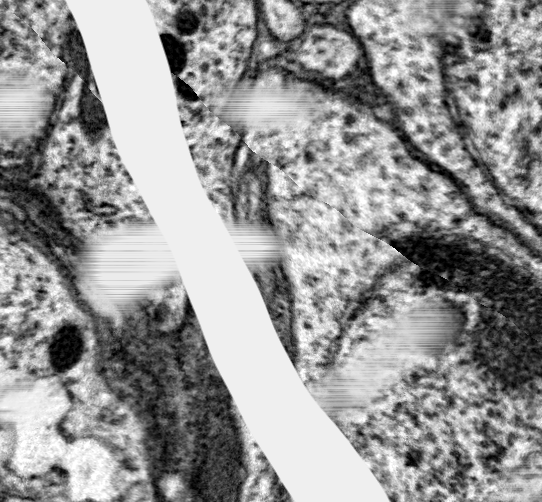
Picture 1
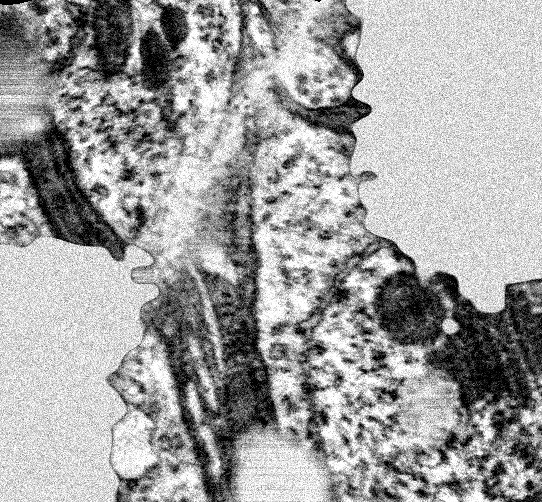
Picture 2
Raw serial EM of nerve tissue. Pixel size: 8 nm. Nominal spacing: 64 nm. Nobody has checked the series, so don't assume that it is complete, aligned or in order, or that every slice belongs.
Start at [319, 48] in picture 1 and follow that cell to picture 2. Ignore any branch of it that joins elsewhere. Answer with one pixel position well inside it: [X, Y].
[309, 72]

